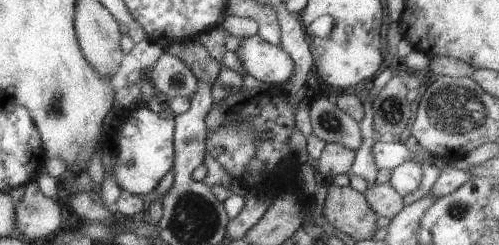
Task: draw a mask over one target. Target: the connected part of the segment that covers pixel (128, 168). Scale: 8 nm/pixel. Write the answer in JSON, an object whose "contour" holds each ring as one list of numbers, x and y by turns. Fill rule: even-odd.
{"contour":[[146,104,129,113,117,133,118,159,112,171,125,194,145,196,174,168,176,114,166,106,159,113,152,112]]}

